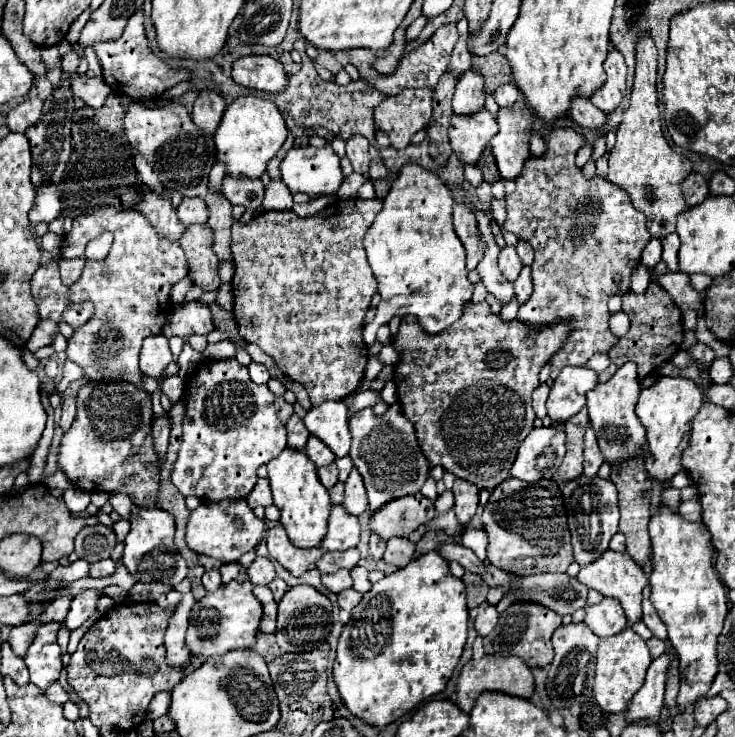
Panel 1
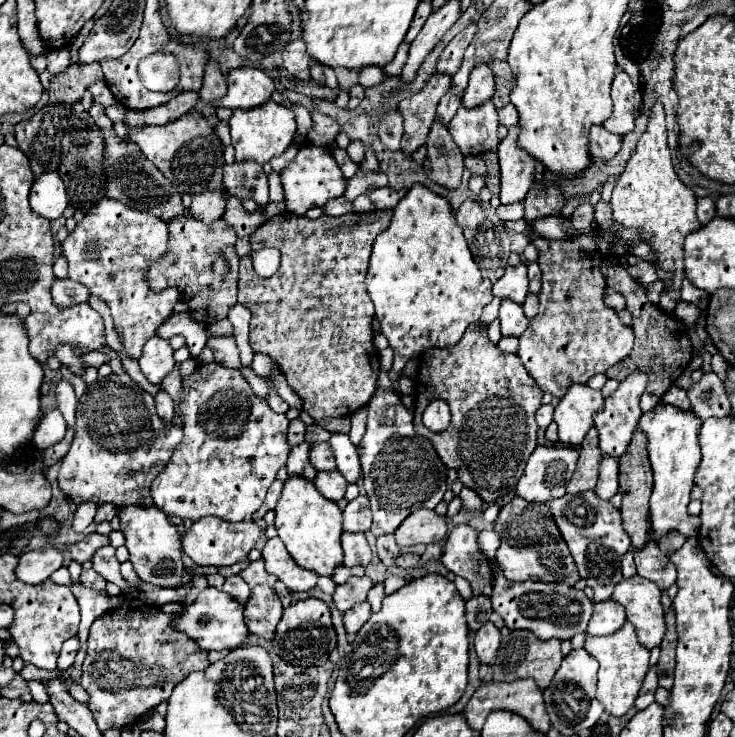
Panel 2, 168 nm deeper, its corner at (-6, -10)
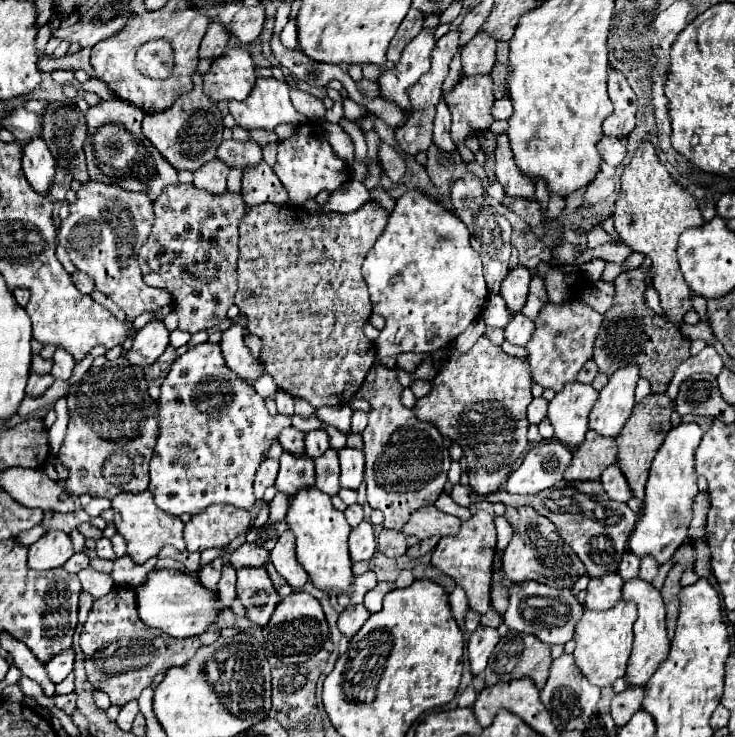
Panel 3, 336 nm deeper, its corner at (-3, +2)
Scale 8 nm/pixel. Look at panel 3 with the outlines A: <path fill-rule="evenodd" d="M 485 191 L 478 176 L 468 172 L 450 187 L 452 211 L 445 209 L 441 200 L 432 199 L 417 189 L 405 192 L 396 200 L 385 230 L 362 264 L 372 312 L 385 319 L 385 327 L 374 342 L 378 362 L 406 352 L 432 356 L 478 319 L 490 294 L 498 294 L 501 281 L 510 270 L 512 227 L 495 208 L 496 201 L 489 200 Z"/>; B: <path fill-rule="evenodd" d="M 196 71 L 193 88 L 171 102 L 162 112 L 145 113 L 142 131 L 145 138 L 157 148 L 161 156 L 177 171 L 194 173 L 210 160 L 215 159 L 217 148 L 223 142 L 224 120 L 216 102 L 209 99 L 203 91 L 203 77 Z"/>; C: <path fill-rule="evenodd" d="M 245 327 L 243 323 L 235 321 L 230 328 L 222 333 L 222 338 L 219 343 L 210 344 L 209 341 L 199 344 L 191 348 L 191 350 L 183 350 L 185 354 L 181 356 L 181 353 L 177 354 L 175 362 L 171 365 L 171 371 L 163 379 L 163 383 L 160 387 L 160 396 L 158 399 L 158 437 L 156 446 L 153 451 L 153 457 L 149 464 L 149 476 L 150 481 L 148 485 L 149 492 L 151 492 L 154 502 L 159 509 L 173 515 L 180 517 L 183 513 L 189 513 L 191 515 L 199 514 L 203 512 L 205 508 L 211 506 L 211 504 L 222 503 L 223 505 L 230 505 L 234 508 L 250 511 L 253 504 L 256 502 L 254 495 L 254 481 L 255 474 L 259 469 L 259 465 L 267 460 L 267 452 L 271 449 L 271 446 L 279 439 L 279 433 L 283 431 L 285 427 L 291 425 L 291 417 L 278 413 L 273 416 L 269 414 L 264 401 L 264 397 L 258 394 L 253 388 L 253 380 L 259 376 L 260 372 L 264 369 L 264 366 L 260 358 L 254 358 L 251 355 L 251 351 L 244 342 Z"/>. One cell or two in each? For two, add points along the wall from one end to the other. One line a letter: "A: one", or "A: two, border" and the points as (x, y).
A: two, border (452, 210), (469, 233), (470, 244), (481, 260), (483, 276), (490, 293)
B: one
C: two, border (219, 343), (218, 346), (226, 364), (241, 378), (251, 384)

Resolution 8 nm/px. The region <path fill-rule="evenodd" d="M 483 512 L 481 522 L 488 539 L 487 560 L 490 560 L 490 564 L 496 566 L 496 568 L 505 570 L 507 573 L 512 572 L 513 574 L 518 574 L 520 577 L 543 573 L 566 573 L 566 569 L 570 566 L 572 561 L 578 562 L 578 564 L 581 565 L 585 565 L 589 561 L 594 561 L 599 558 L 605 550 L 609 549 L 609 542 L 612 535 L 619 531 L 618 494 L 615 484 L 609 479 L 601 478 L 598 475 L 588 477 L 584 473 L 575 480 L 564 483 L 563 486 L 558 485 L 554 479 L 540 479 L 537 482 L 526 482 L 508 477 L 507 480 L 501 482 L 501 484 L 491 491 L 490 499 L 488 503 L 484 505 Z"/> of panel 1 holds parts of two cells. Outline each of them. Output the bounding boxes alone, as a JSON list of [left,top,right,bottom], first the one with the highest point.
[[561,473,619,565],[481,477,574,577]]

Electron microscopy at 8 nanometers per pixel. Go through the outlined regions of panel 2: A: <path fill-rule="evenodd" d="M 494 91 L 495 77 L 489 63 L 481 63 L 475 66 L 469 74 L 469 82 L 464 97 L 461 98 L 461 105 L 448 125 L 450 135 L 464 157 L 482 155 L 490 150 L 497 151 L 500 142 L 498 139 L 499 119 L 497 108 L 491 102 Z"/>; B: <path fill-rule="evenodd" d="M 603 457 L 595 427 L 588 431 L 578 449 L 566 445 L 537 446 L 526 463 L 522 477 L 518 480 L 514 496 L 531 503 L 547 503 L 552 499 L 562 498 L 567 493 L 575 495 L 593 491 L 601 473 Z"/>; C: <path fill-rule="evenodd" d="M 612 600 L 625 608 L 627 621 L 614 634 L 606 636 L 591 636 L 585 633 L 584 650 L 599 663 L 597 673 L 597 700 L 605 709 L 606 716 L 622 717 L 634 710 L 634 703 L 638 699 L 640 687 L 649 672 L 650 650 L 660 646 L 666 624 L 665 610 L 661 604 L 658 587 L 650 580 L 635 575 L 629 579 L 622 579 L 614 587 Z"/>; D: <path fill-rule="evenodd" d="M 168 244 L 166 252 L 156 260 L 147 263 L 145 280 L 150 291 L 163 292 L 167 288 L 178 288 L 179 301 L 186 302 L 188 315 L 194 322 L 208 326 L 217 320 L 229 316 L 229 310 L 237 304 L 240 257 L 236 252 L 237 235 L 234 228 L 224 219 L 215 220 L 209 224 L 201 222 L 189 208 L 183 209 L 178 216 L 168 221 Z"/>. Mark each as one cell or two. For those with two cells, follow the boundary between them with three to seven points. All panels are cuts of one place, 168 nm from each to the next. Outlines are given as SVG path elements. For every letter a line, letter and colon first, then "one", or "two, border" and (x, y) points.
A: two, border (490, 100), (487, 99), (473, 106), (460, 105)
B: two, border (578, 449), (576, 467), (565, 487), (567, 492)
C: two, border (626, 621), (633, 626), (637, 641), (648, 651)
D: one

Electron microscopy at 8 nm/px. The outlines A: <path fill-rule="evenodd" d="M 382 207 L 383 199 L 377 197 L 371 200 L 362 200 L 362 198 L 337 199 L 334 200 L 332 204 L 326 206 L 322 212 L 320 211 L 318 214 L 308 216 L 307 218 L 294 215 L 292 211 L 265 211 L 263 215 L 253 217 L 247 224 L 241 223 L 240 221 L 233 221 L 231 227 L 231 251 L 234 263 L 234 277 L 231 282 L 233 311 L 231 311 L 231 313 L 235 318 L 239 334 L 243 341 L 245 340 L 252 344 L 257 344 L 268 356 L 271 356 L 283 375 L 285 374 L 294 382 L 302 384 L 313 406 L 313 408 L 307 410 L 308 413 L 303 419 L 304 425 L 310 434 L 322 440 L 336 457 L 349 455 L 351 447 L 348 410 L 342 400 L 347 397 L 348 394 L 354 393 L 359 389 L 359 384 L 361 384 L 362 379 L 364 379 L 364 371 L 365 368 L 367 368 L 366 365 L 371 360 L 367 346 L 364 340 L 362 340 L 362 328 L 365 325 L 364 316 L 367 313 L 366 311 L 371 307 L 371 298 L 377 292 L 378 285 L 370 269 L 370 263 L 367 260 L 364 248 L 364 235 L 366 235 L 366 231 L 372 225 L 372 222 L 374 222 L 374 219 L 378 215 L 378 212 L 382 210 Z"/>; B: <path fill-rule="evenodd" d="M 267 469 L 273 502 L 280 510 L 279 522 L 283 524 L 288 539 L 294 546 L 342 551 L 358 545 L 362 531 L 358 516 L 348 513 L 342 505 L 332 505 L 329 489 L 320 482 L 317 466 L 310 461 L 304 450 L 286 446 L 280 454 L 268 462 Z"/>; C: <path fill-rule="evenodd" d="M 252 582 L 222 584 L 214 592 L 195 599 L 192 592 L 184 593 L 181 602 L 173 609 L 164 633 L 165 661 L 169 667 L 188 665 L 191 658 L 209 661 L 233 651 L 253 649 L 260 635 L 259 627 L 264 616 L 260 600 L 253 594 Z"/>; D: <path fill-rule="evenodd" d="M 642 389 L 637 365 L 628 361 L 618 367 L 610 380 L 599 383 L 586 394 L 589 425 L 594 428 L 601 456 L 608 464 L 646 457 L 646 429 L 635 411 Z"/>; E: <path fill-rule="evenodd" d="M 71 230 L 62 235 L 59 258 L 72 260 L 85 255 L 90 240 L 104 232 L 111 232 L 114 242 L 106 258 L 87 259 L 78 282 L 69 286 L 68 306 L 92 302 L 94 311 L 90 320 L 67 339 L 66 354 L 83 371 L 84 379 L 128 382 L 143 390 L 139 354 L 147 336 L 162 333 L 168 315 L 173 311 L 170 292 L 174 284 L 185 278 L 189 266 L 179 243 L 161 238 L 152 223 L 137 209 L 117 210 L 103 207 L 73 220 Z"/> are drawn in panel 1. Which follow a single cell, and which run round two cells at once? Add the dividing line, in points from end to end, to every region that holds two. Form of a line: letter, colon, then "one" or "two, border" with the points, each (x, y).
A: two, border (341, 401), (330, 399), (313, 406)
B: two, border (333, 505), (329, 509), (326, 530), (319, 546)
C: two, border (197, 599), (191, 606), (184, 637), (185, 646), (191, 657)
D: one
E: one

